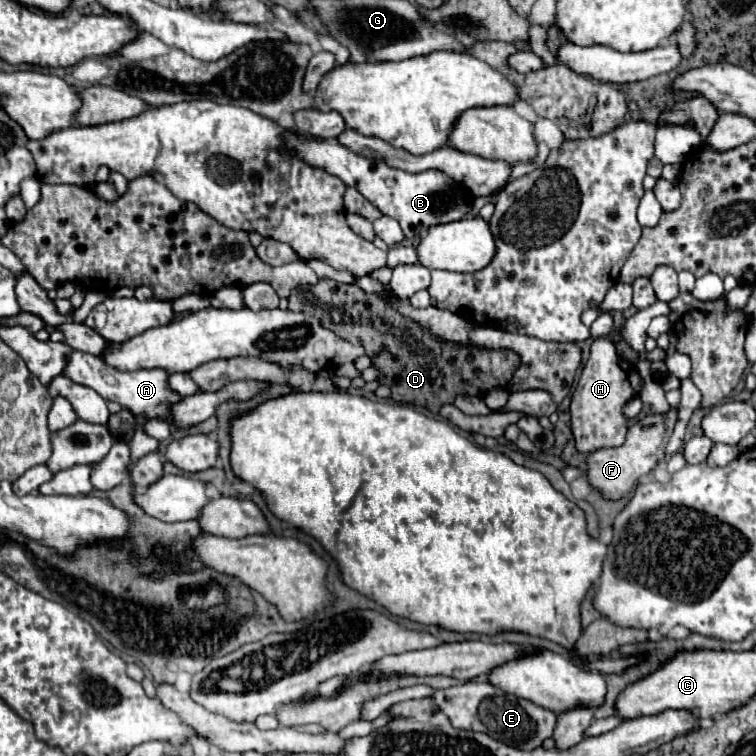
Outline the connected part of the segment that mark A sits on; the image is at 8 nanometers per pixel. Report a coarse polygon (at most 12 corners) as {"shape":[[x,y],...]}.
{"shape":[[73,352],[63,372],[145,420],[173,422],[183,396],[163,368],[119,372]]}

